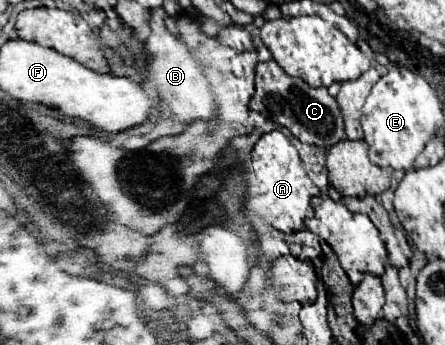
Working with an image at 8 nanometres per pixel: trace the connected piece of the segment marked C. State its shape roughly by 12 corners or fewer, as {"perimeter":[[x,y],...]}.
{"perimeter":[[256,65],[250,109],[310,145],[342,141],[326,87]]}

